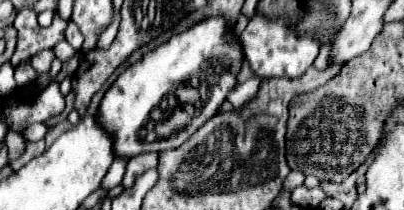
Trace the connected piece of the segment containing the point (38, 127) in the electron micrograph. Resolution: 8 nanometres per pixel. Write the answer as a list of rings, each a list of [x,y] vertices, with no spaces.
[[[35,123],[33,127],[29,127],[25,133],[23,133],[23,137],[27,139],[27,141],[39,141],[39,139],[43,139],[45,137],[45,133],[47,133],[47,127],[43,125],[43,123]]]

